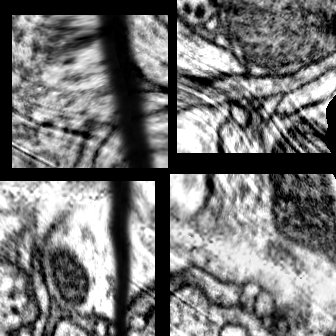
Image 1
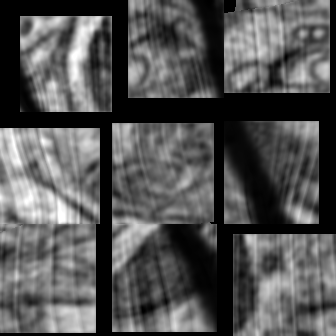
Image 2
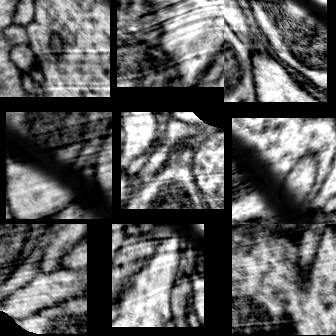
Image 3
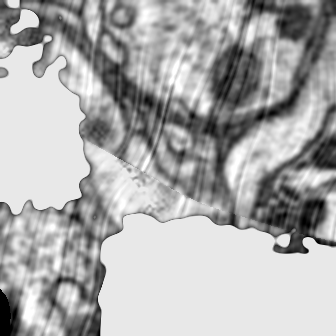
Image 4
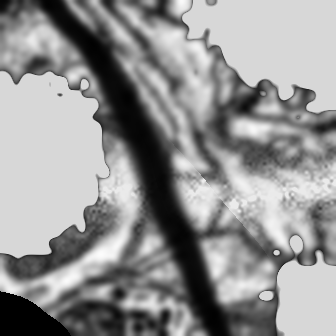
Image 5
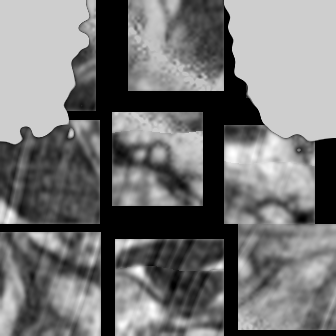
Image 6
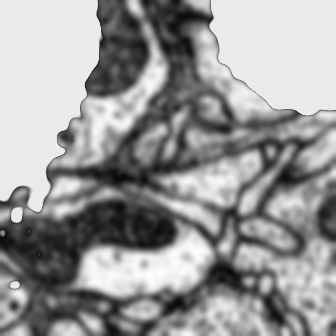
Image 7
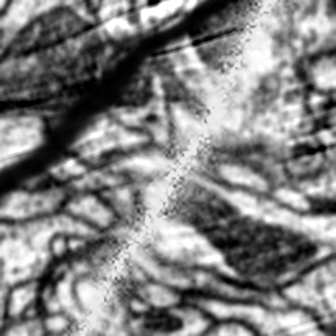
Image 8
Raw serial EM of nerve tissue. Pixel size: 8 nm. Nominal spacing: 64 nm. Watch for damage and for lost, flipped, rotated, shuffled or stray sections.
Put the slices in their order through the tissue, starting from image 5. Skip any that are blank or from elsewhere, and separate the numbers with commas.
5, 2, 8, 6, 7, 3, 1, 4

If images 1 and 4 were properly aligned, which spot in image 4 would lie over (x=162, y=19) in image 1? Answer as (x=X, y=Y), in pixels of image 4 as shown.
(x=308, y=149)

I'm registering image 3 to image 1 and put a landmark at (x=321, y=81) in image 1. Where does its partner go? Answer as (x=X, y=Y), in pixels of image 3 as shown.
(x=12, y=296)

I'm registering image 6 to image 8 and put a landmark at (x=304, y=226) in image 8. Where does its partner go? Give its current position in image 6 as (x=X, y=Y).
(x=123, y=244)

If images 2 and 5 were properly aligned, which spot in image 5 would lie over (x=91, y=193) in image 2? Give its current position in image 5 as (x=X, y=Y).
(x=215, y=213)

